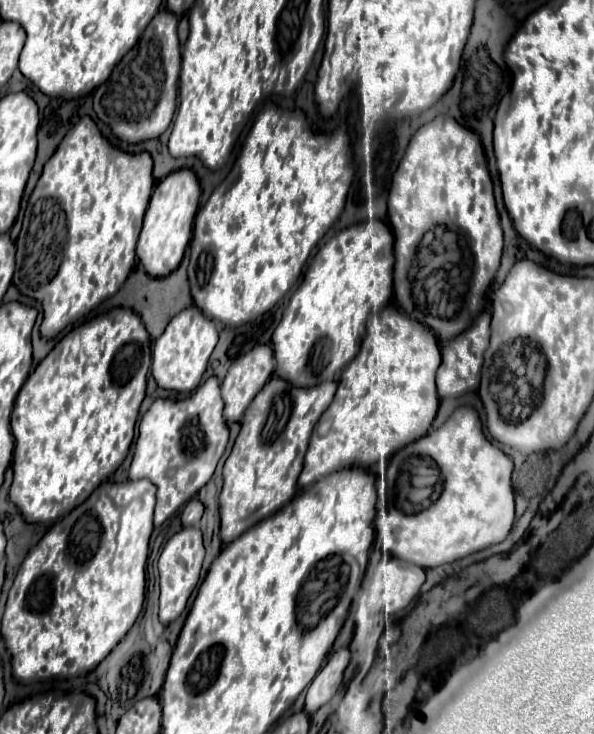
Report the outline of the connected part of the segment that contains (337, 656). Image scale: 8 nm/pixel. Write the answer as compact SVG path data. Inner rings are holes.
M341 648L329 656L327 664L319 670L319 674L313 678L311 686L307 688L307 698L305 698L307 714L315 714L321 706L325 706L339 692L347 664L349 664L347 648Z

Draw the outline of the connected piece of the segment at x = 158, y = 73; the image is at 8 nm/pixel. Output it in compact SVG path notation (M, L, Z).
M159 12L137 46L117 64L111 78L93 94L93 108L99 120L105 122L119 140L139 144L159 138L169 128L177 110L177 82L181 72L177 24L179 18L175 14Z

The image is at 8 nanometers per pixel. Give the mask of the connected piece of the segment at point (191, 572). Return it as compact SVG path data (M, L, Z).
M183 528L177 532L167 546L161 552L159 558L159 574L161 574L161 598L159 598L159 620L163 626L169 622L177 620L183 610L187 608L189 596L193 594L199 578L201 578L201 566L205 558L205 548L201 540L201 530L199 528Z

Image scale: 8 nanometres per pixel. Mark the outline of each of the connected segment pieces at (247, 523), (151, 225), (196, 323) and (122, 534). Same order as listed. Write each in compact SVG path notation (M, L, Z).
M273 376L265 388L255 396L251 406L245 412L245 418L241 422L241 432L235 440L233 452L225 462L223 468L223 492L221 492L221 540L223 544L231 544L235 538L239 538L245 530L253 528L257 522L273 516L281 506L293 500L297 494L297 478L303 468L305 450L309 446L309 438L313 432L313 426L321 418L321 414L327 410L335 396L337 384L325 382L317 384L315 388L295 388L289 382Z
M177 170L157 182L137 242L137 258L145 272L153 274L153 278L165 278L165 274L171 274L181 264L193 236L193 222L199 210L199 198L199 180L191 170Z
M191 306L189 310L183 310L177 314L167 330L155 340L153 344L153 364L151 364L151 374L157 382L159 388L163 390L175 390L175 392L193 392L199 384L201 378L207 370L209 356L217 344L219 332L217 326L211 318L201 314L197 306Z
M129 480L123 484L105 482L31 548L9 590L1 626L17 682L85 676L111 654L137 622L145 602L145 564L153 532L155 492L157 488L149 480Z

